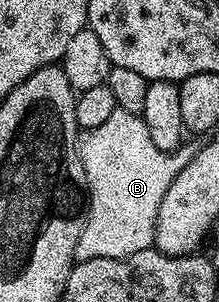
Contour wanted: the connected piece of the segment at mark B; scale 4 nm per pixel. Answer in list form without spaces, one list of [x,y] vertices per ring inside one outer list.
[[[118,107],[101,127],[82,134],[79,158],[87,176],[87,222],[77,243],[76,261],[121,259],[152,248],[161,199],[181,167],[193,159],[196,146],[184,143],[172,153],[161,151],[149,136],[142,116]]]

